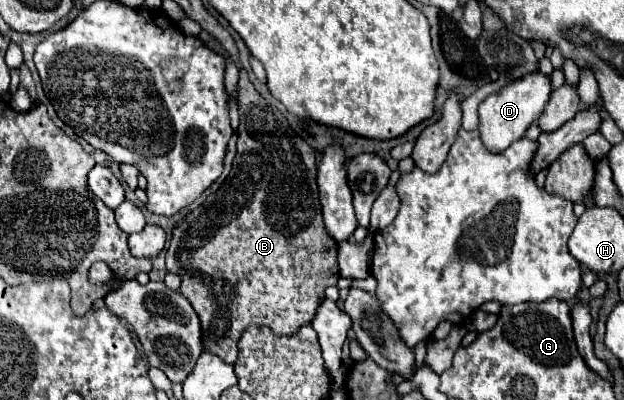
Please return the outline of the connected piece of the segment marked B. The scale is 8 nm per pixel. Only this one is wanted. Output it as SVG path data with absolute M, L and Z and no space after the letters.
M241 71L239 79L239 115L241 115L241 125L239 125L239 139L237 139L237 157L233 161L233 169L227 175L225 183L205 199L203 205L199 205L195 211L191 211L181 223L175 225L171 245L167 249L167 271L177 273L181 277L181 287L179 291L191 301L195 307L201 325L203 325L203 345L207 351L217 353L225 363L235 363L237 359L237 341L243 335L243 331L249 325L267 325L271 327L277 335L291 335L297 333L297 329L303 323L309 323L315 317L317 307L325 299L325 289L329 285L337 285L339 281L339 267L337 267L337 243L329 233L325 231L323 217L321 217L321 203L319 203L319 193L317 193L317 153L289 127L287 119L281 115L277 107L267 105L267 101L255 91L251 85L249 77L245 71Z

